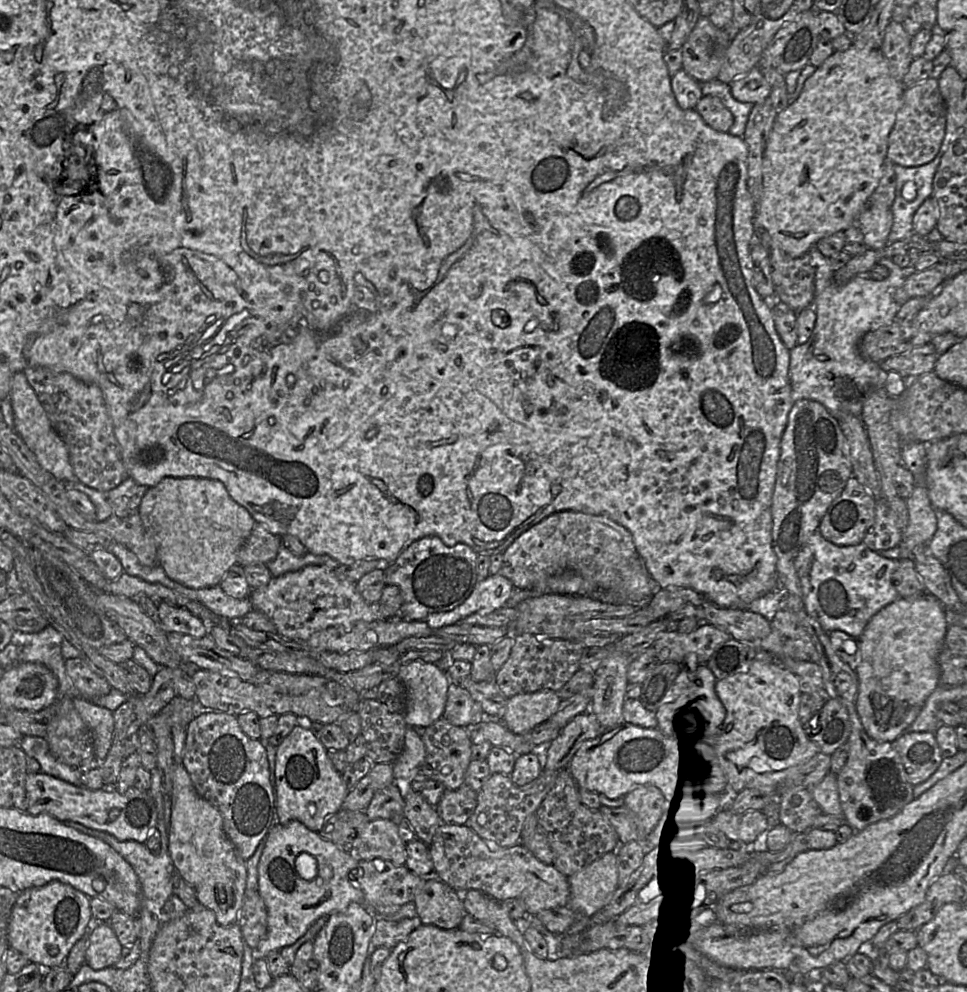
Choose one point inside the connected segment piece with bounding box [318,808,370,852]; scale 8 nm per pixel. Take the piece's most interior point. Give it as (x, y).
(342, 828)

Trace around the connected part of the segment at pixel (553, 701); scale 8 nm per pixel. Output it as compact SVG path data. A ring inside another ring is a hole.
M547 689L514 695L507 700L501 722L514 734L525 734L548 721L561 701L557 692Z

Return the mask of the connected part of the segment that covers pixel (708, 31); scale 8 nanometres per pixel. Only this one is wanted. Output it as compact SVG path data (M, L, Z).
M700 16L681 47L682 69L698 82L717 79L730 42L723 29Z

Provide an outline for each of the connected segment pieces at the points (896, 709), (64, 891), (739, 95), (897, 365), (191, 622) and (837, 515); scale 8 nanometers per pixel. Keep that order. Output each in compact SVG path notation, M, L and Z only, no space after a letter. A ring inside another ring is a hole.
M930 593L899 597L877 612L857 638L861 660L856 667L859 685L856 710L868 736L878 742L893 743L918 716L926 699L939 686L939 653L947 632L945 607Z
M54 880L18 894L8 925L9 947L43 969L58 967L63 965L74 944L95 922L90 897L69 884Z
M758 65L729 84L736 100L753 104L764 102L773 88L763 76Z
M928 343L889 357L879 364L887 374L896 372L908 381L911 378L933 372L938 357L935 347Z
M164 601L157 603L157 620L166 632L177 632L202 638L209 635L202 620L185 608L171 606Z
M852 476L821 519L820 534L838 546L862 543L874 523L876 503L869 491Z

